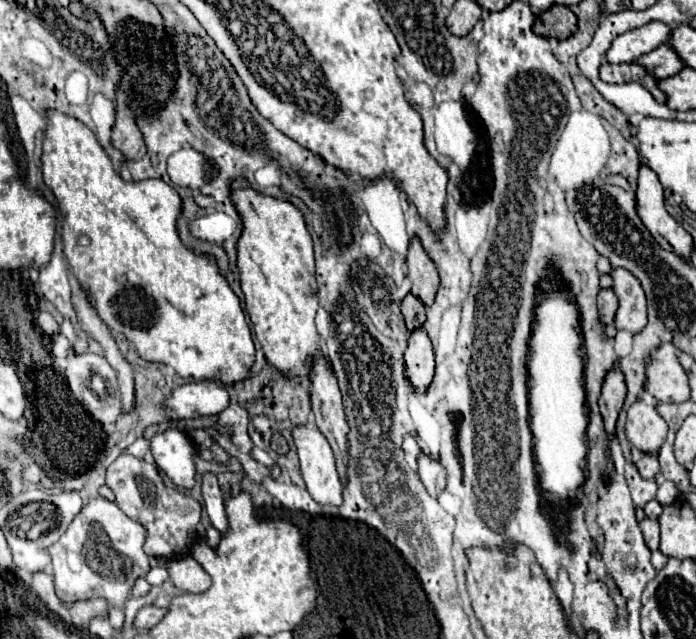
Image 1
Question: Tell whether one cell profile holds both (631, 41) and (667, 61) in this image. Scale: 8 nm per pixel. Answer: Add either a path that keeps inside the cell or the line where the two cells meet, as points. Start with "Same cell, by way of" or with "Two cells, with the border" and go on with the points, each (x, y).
Two cells, with the border (636, 61), (640, 56), (652, 52), (654, 48), (669, 43)

